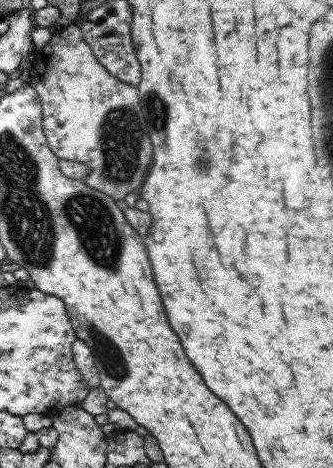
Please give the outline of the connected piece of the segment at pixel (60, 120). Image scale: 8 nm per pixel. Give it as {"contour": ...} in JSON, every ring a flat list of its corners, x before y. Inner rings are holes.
{"contour":[[78,25,66,26,38,51,38,64,42,64,44,70,33,86,42,104,43,131,53,153,60,159,86,164,91,174,84,179,84,183,110,195,114,201,124,199,130,192,138,192,146,179,148,166,152,164,152,144,142,120,137,87,118,80,98,63]]}

